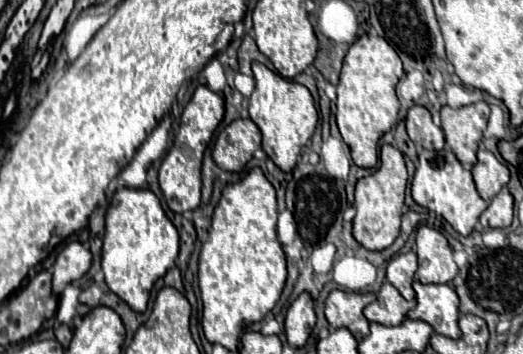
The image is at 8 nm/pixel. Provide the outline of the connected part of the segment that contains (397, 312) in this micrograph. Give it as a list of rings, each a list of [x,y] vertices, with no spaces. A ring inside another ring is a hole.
[[[385,281],[381,291],[377,293],[377,299],[365,307],[365,317],[369,321],[381,323],[381,325],[401,325],[407,317],[407,313],[415,307],[415,299],[407,301],[401,297],[401,293]]]

